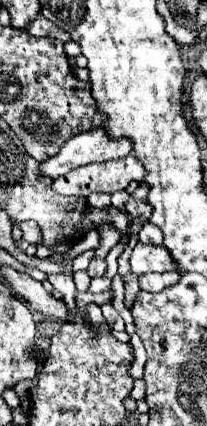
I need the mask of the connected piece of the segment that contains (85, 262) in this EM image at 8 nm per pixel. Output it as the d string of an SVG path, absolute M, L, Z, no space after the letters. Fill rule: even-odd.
M94 249L87 250L83 252L82 254L78 255L73 261L72 261L72 270L73 272L78 271L78 265L80 268L87 269L90 261L94 257Z

